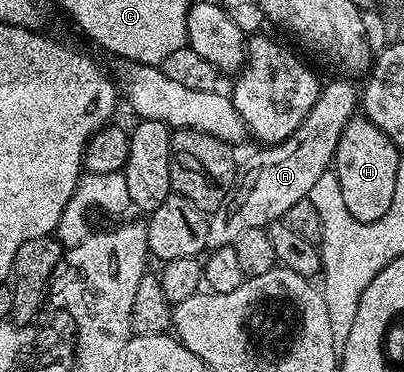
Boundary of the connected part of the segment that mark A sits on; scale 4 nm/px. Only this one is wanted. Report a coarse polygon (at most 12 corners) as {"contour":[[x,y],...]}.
{"contour":[[325,82],[286,141],[239,164],[208,215],[209,248],[283,220],[333,166],[357,112]]}

